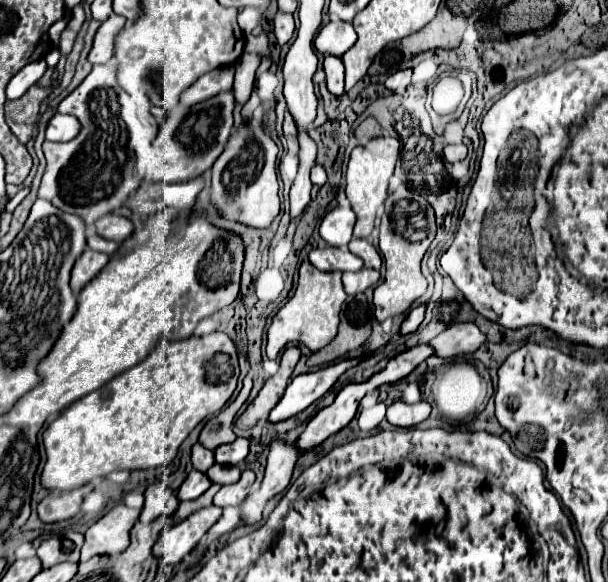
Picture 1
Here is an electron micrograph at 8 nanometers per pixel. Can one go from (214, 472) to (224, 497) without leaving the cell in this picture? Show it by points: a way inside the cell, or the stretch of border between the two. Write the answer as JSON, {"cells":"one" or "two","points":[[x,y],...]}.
{"cells":"two","points":[[221,486],[237,483],[241,477],[242,467]]}

